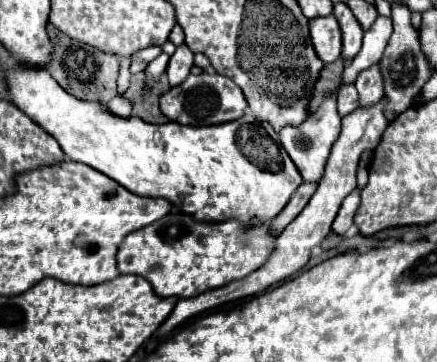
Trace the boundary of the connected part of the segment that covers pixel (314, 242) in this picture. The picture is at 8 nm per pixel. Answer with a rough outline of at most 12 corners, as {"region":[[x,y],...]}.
{"region":[[386,96],[342,118],[306,208],[250,276],[178,300],[156,336],[220,304],[262,294],[306,266],[356,188],[364,150],[388,120]]}

